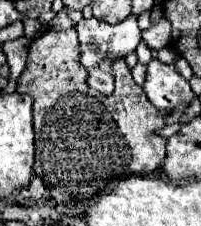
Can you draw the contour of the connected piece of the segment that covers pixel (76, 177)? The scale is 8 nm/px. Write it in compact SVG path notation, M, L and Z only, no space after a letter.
M45 31L35 41L31 41L27 65L17 79L17 93L33 97L33 129L35 129L35 165L33 171L43 179L45 187L51 191L57 203L79 203L95 197L101 191L101 183L115 177L147 175L153 173L165 159L167 141L155 135L155 129L163 127L165 115L159 115L145 97L143 87L135 85L125 59L115 63L115 93L111 97L93 91L85 83L87 71L79 63L79 43L77 31Z

